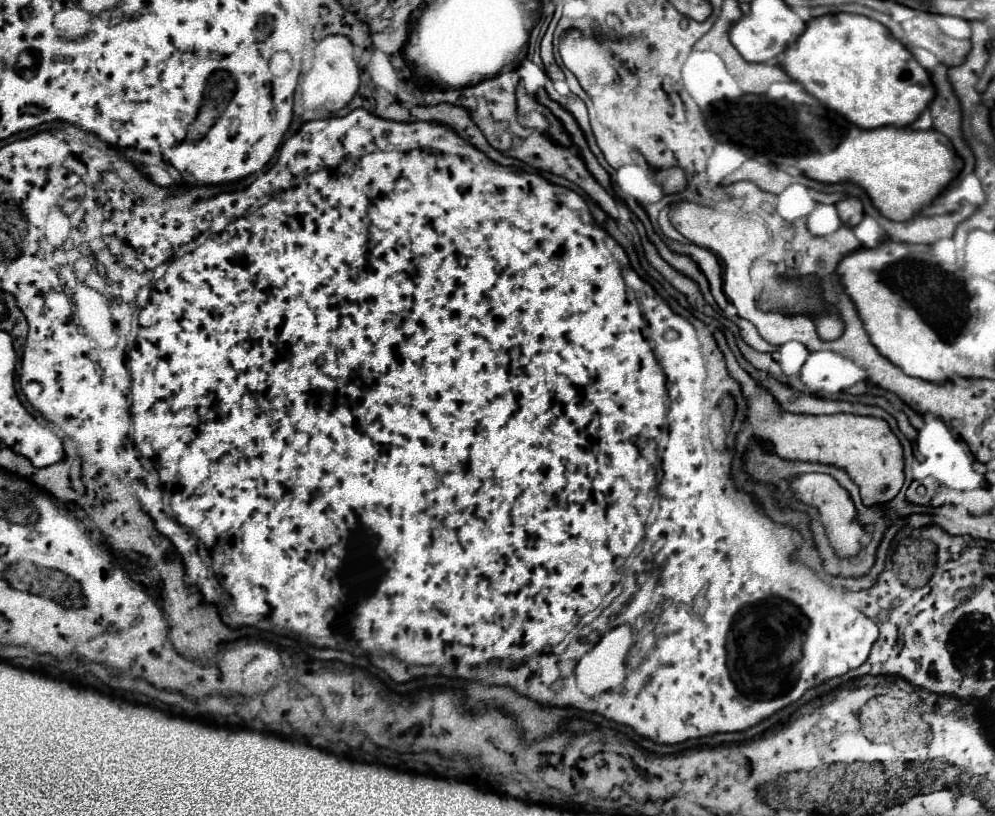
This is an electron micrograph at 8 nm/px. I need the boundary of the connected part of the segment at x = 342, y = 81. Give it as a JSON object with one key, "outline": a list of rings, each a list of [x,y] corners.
{"outline":[[[329,35],[321,39],[319,45],[315,47],[315,55],[309,71],[301,75],[301,81],[299,81],[301,105],[309,111],[325,109],[333,113],[345,107],[353,99],[357,89],[359,89],[359,65],[353,59],[353,43],[349,43],[345,35]]]}

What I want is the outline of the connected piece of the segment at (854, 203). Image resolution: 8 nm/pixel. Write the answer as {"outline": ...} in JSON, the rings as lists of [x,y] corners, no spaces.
{"outline":[[[857,197],[841,199],[841,203],[837,203],[837,211],[839,211],[841,221],[851,227],[855,227],[863,219],[863,205]]]}

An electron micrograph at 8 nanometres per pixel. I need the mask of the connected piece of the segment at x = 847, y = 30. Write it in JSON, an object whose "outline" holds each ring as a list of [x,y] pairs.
{"outline":[[[837,13],[811,19],[807,23],[805,33],[785,49],[781,67],[793,81],[799,81],[807,89],[807,93],[811,93],[831,111],[843,115],[847,121],[865,129],[875,129],[883,125],[907,127],[915,123],[915,119],[933,101],[933,83],[929,79],[929,73],[917,63],[911,51],[905,49],[889,33],[887,27],[863,15]]]}

